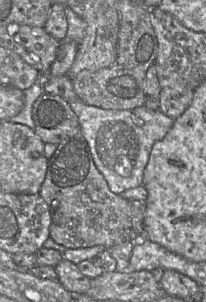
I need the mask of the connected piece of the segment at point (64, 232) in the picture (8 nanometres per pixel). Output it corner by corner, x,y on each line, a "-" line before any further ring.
79,126
73,132
57,145
54,154
48,159
45,179
38,192
47,203
51,214
49,238
67,249
87,248
95,245
102,245
108,249
127,241
141,240
144,238
145,202
125,199
113,193
104,176
97,169

